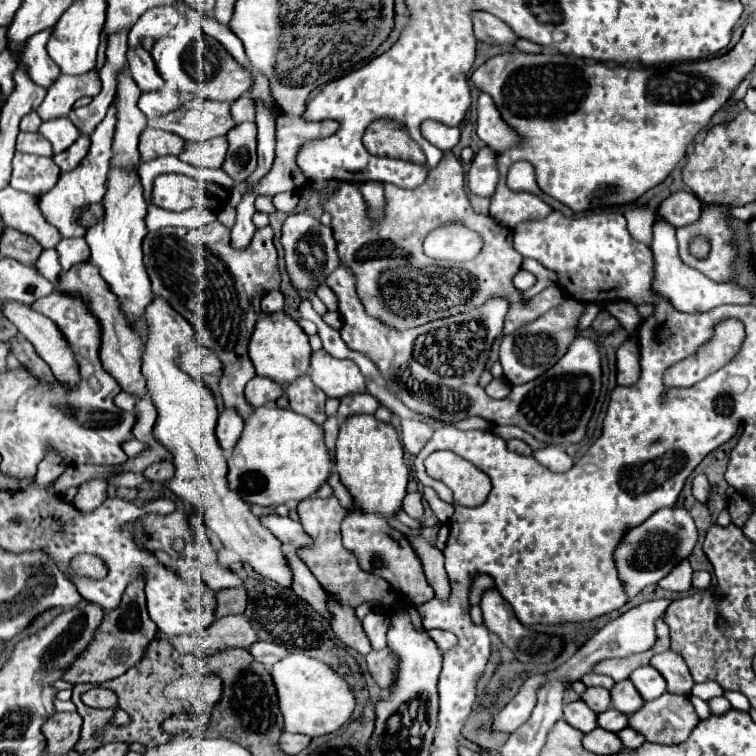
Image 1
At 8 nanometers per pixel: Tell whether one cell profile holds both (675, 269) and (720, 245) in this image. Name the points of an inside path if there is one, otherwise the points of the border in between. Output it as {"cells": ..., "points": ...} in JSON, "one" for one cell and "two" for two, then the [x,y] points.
{"cells":"two","points":[[676,229],[679,258],[687,266],[702,272],[709,280],[729,283]]}

